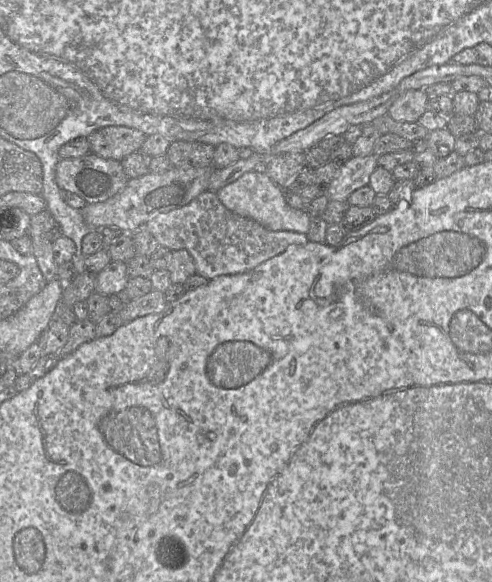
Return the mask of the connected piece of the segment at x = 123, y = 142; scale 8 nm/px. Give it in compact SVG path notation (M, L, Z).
M107 126L88 136L90 151L100 157L121 161L139 151L146 139L141 131L127 126Z

